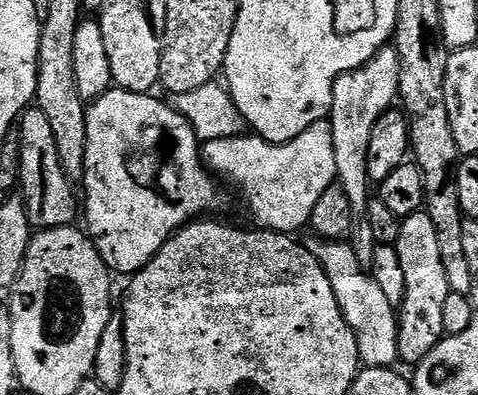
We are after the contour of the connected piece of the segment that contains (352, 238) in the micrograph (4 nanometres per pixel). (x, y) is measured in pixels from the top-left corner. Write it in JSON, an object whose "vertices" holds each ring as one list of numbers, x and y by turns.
{"vertices":[[393,46,383,47,367,62,353,72,343,73,334,82,333,104,329,115,329,125,333,132,334,162,338,183,349,197,353,224,350,225,348,241,356,253,357,264,367,273,373,272,373,256,378,242,370,226,369,204,371,181,368,176,369,140,373,128,398,99,400,80,399,54]]}

